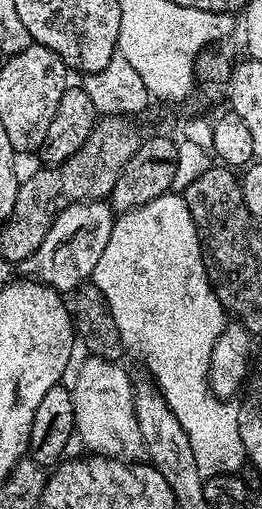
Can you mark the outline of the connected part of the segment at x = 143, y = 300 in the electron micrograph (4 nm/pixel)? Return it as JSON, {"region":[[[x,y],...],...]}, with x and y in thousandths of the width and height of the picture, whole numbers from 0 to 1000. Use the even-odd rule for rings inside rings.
{"region":[[[645,377],[523,413],[462,418],[344,550],[382,568],[389,582],[405,582],[405,597],[420,597],[420,613],[435,613],[435,637],[450,637],[466,652],[477,690],[511,688],[550,701],[550,719],[580,733],[576,749],[622,774],[649,809],[664,809],[695,849],[710,849],[763,937],[912,933],[939,912],[908,833],[920,800],[897,788],[828,782],[794,752],[809,686],[863,639],[863,603],[832,589],[824,572],[794,552],[794,528],[779,525],[779,501],[763,497],[756,456],[698,385]]]}

